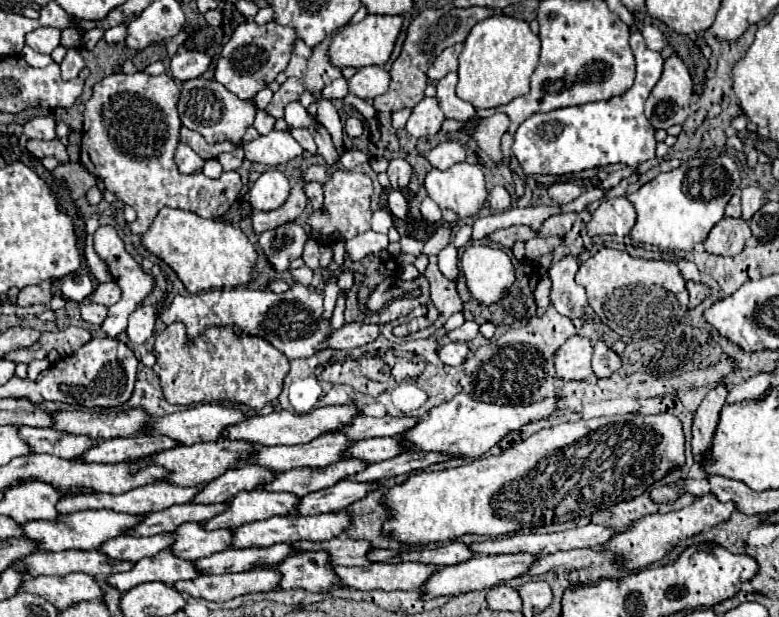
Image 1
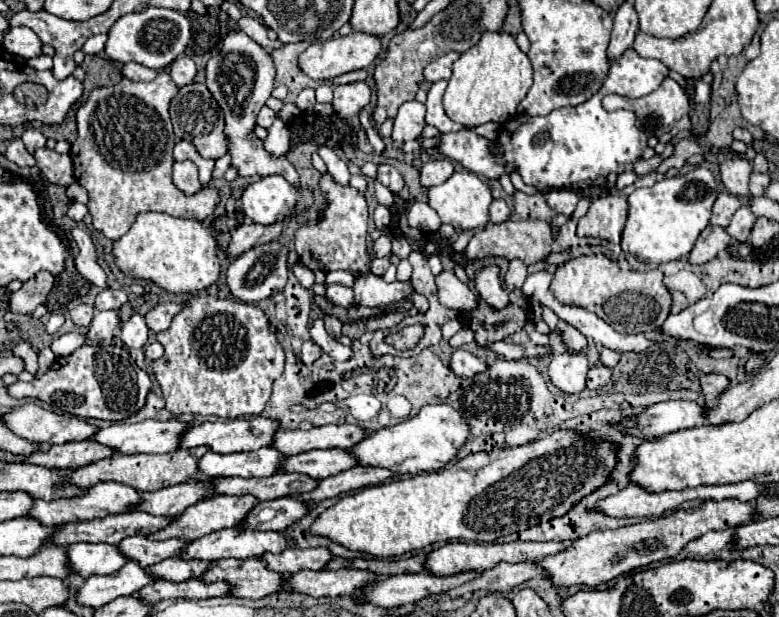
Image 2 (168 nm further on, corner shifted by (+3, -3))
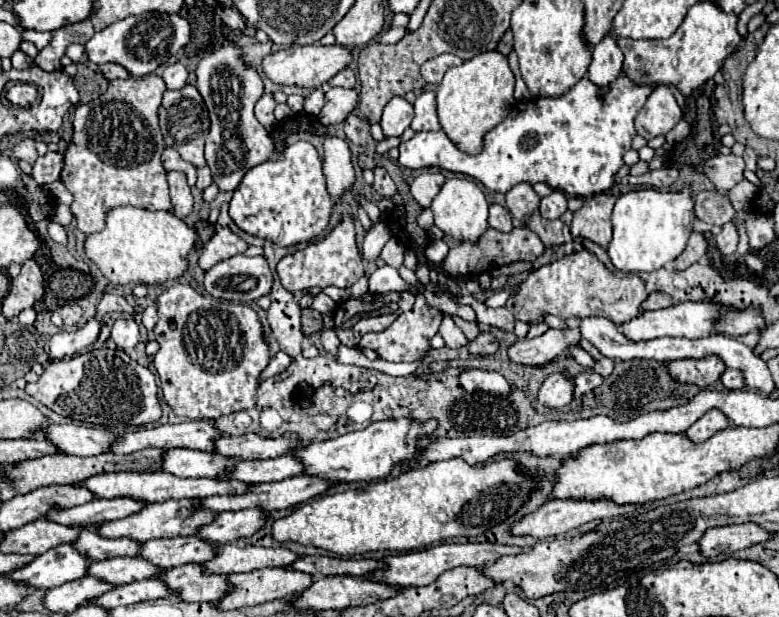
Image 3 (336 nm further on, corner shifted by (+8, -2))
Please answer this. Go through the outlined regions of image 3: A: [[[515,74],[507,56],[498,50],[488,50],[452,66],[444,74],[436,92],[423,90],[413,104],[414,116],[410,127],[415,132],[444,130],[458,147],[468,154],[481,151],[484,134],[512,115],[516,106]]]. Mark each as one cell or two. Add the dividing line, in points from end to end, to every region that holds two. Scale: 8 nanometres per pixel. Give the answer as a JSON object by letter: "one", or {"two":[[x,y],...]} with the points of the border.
{"A":{"two":[[435,92],[436,115],[442,129]]}}

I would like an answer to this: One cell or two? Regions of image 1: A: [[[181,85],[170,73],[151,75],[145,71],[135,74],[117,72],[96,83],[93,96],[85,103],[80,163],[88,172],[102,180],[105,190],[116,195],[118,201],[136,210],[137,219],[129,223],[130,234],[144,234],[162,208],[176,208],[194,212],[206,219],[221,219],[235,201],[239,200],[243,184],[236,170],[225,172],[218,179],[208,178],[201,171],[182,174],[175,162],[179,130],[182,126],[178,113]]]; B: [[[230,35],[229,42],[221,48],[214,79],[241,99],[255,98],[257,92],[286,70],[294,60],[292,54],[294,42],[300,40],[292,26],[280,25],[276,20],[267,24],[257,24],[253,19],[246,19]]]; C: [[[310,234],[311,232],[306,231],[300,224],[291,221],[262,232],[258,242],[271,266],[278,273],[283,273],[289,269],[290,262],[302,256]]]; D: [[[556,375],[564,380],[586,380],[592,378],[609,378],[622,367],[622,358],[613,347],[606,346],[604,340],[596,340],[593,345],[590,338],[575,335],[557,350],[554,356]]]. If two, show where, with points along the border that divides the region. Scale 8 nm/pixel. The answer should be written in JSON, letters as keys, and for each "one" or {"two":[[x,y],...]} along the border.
{"A":"one","B":"one","C":"one","D":{"two":[[593,345],[590,367],[594,377]]}}

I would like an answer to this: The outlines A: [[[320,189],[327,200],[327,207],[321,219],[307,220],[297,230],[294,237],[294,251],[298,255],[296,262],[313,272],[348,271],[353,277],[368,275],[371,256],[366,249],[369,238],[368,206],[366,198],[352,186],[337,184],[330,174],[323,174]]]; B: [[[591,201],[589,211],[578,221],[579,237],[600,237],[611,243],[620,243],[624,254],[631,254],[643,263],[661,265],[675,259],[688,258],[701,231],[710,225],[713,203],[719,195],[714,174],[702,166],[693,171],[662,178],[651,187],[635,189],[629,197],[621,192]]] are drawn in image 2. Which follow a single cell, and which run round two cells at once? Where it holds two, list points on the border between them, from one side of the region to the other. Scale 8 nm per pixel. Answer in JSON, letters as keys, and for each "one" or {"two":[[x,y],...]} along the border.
{"A":"one","B":{"two":[[628,197],[627,215],[624,227],[620,233],[620,242]]}}

